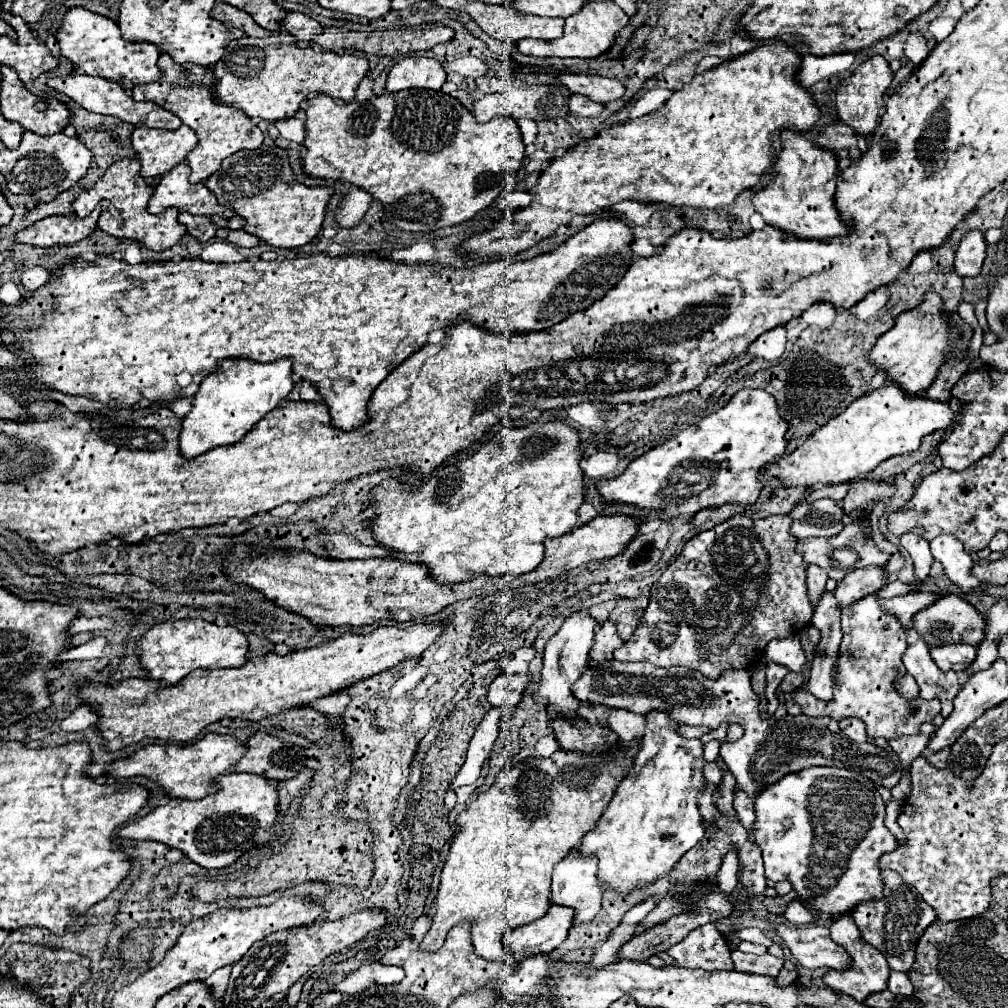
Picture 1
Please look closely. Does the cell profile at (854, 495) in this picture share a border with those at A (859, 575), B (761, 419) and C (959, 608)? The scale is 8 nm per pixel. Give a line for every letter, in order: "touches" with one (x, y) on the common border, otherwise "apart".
A: apart
B: apart
C: apart

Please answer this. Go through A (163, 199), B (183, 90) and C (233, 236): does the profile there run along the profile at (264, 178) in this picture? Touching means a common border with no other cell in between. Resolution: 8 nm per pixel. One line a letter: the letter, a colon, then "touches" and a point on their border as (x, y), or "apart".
A: touches (217, 199)
B: touches (230, 155)
C: touches (252, 234)

